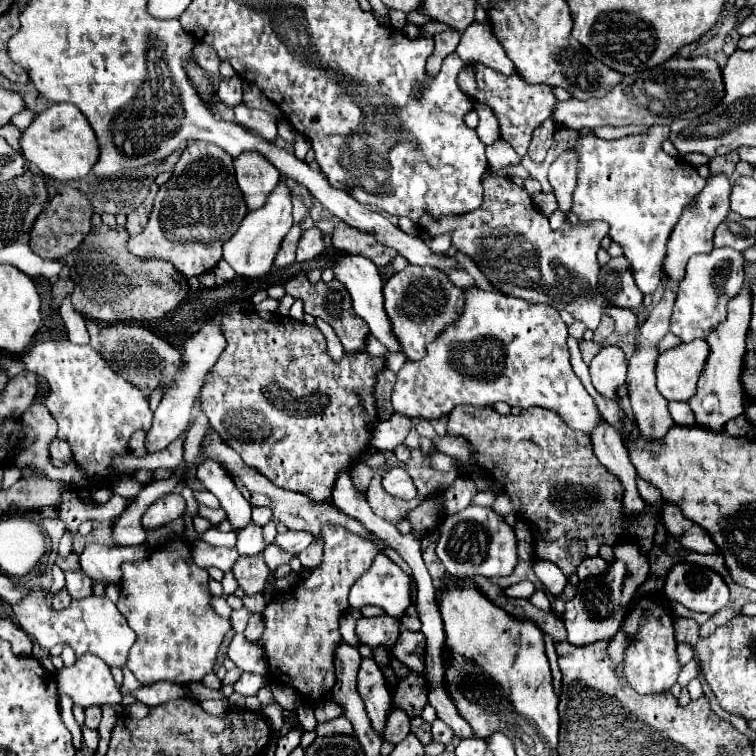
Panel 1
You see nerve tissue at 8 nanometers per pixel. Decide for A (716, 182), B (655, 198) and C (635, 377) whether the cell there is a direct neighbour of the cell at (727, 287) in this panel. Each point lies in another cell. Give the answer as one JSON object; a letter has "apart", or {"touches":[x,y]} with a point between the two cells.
{"A":{"touches":[694,255]},"B":"apart","C":{"touches":[671,312]}}

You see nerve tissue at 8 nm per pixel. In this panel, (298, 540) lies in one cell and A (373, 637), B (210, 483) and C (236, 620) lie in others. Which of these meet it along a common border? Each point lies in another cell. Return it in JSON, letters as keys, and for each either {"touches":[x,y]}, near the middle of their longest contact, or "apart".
{"A":"apart","B":"apart","C":"apart"}

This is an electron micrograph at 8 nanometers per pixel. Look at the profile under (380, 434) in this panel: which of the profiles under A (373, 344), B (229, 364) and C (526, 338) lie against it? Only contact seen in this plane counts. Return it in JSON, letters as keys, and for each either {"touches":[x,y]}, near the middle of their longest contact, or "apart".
{"A":"apart","B":{"touches":[372,433]},"C":{"touches":[404,414]}}

